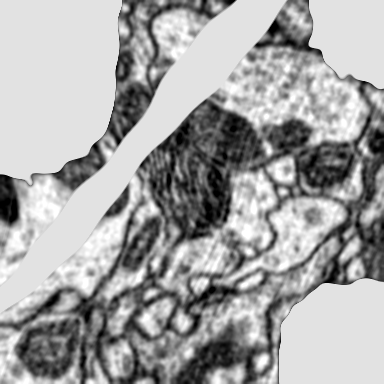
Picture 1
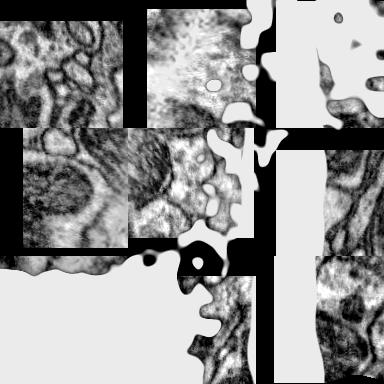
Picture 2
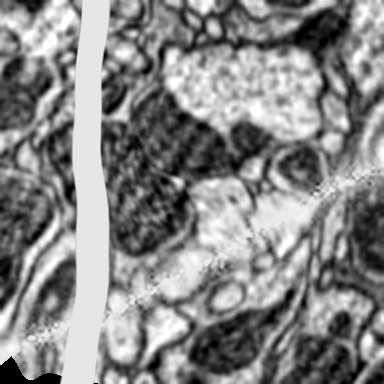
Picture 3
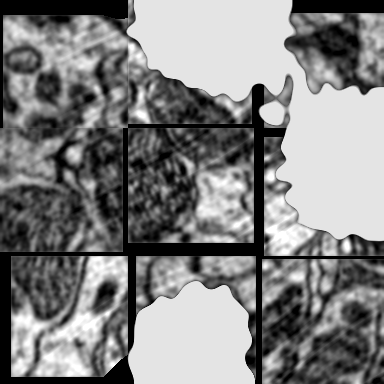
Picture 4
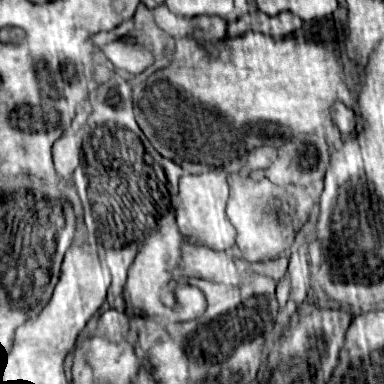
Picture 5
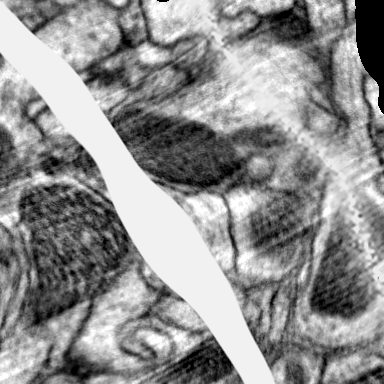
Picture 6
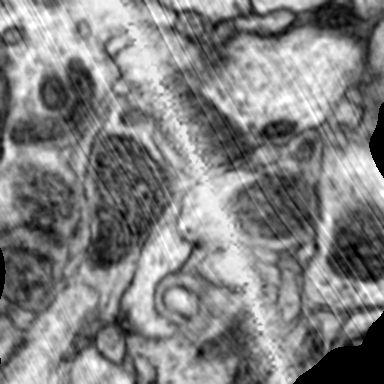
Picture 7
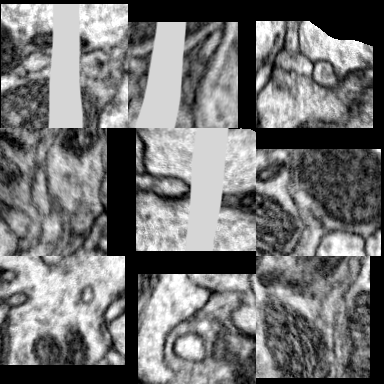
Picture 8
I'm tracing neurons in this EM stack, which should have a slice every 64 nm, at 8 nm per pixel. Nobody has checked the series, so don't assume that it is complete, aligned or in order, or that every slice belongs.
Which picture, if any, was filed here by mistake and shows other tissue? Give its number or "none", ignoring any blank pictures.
none

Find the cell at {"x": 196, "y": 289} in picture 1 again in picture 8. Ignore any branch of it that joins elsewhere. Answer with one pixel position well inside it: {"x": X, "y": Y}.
{"x": 173, "y": 299}

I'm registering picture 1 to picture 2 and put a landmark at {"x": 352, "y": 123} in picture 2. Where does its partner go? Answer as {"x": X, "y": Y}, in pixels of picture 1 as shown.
{"x": 347, "y": 154}

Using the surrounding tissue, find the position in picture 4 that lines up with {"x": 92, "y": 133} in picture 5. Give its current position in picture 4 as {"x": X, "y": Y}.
{"x": 106, "y": 134}

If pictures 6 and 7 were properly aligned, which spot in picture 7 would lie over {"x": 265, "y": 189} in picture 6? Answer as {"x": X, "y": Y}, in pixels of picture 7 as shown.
{"x": 260, "y": 175}

